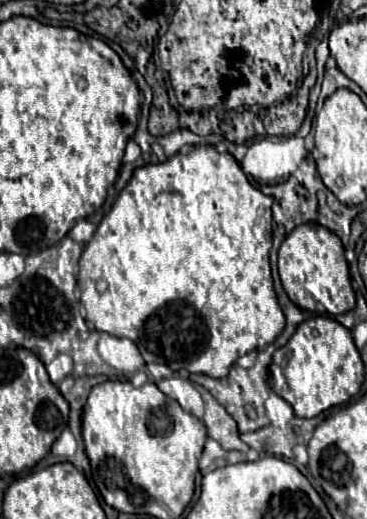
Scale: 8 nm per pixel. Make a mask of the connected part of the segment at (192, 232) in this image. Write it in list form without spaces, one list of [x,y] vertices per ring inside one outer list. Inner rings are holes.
[[[196,146],[196,148],[192,148],[188,154],[176,154],[176,156],[172,156],[170,160],[166,160],[166,162],[162,162],[162,164],[144,164],[144,166],[136,168],[134,174],[132,174],[132,178],[130,178],[130,182],[128,182],[126,188],[120,192],[116,204],[114,204],[112,210],[104,216],[104,220],[100,222],[94,238],[86,244],[86,248],[84,248],[82,256],[80,256],[78,288],[80,288],[80,304],[82,304],[84,310],[86,310],[86,322],[92,324],[94,330],[98,330],[98,332],[108,332],[108,334],[112,334],[112,336],[128,338],[128,340],[132,340],[134,344],[138,344],[138,350],[140,350],[144,362],[148,362],[148,364],[150,364],[150,362],[166,364],[166,366],[170,366],[174,372],[178,372],[180,368],[186,368],[188,372],[200,372],[200,374],[212,376],[212,378],[222,378],[222,376],[226,376],[226,372],[230,370],[230,366],[232,366],[240,356],[244,356],[244,354],[248,354],[248,352],[252,352],[252,350],[262,350],[262,348],[266,348],[268,344],[272,344],[272,342],[276,340],[276,336],[278,336],[278,334],[282,332],[282,328],[284,328],[284,314],[282,314],[282,310],[280,310],[280,306],[278,306],[278,300],[276,300],[276,292],[274,292],[274,284],[272,284],[272,274],[270,274],[270,260],[268,260],[268,252],[270,252],[270,246],[272,246],[272,226],[270,226],[270,222],[272,222],[272,196],[266,196],[266,194],[262,194],[260,190],[256,190],[256,188],[248,182],[246,174],[244,174],[242,168],[238,166],[238,162],[236,162],[228,152],[218,152],[218,150],[214,150],[212,146]],[[98,280],[103,280],[103,284],[97,284],[100,294],[96,292],[96,282],[98,282]]]

